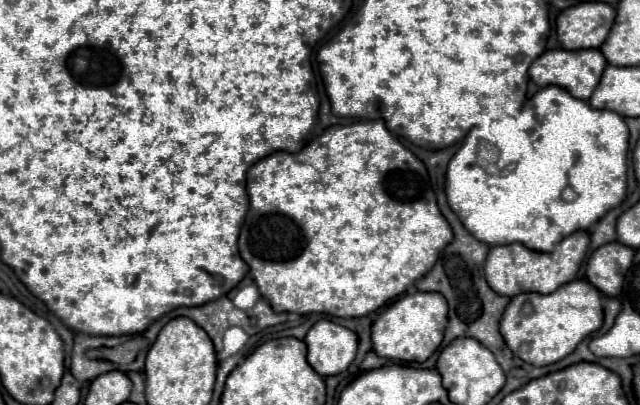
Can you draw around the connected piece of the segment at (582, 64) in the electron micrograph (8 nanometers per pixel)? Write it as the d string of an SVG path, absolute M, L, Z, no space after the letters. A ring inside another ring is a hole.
M556 48L556 50L548 50L540 58L536 58L532 62L528 74L538 86L554 84L554 86L566 88L574 98L588 100L592 96L594 88L598 86L606 64L608 62L606 62L606 58L602 56L600 50L564 50L564 48Z

